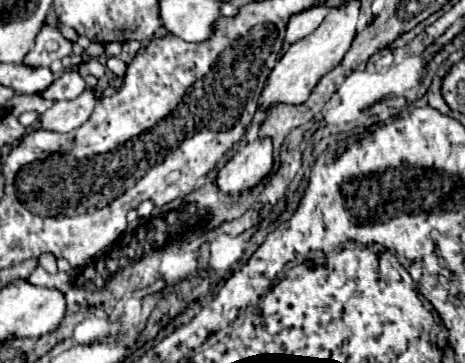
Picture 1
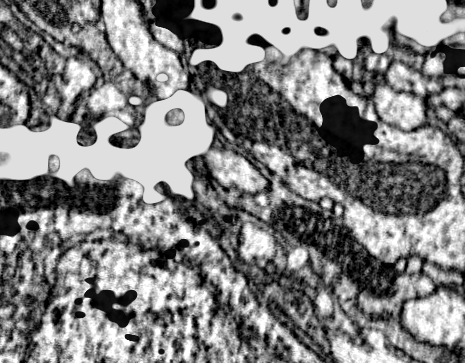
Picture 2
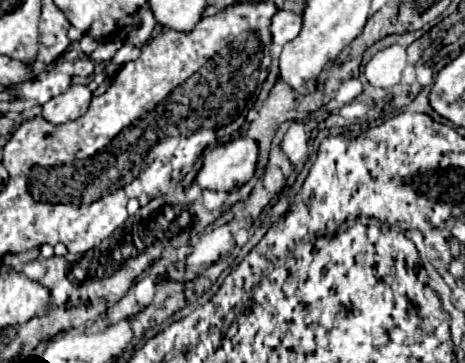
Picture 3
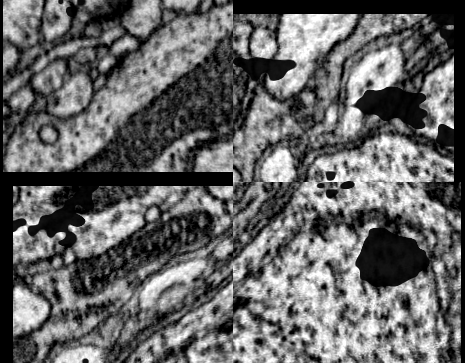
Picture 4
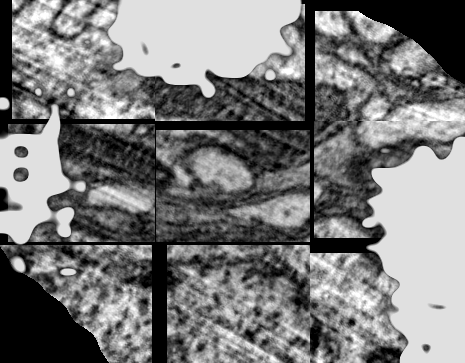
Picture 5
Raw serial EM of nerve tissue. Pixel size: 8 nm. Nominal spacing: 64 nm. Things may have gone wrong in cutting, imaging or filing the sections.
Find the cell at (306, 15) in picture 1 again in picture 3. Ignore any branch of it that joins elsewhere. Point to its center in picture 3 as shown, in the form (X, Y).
(285, 27)

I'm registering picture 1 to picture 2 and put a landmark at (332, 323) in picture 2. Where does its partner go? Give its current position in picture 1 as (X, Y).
(127, 317)

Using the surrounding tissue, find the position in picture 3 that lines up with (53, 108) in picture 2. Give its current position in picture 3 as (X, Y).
(411, 97)

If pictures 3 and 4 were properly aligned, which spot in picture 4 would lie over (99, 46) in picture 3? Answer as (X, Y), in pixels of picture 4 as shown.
(105, 32)

